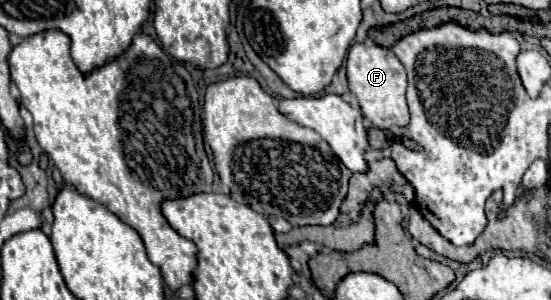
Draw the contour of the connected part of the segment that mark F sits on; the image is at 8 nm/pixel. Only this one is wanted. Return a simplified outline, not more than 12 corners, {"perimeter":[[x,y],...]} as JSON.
{"perimeter":[[353,44],[349,90],[375,128],[409,124],[407,74],[377,44]]}

